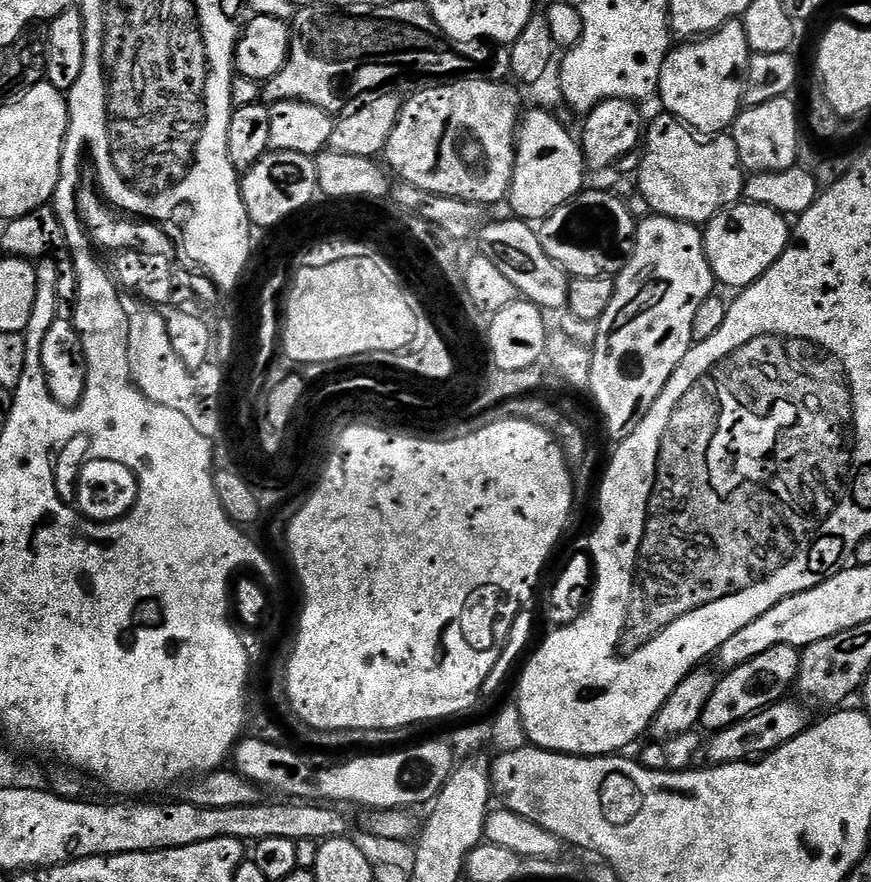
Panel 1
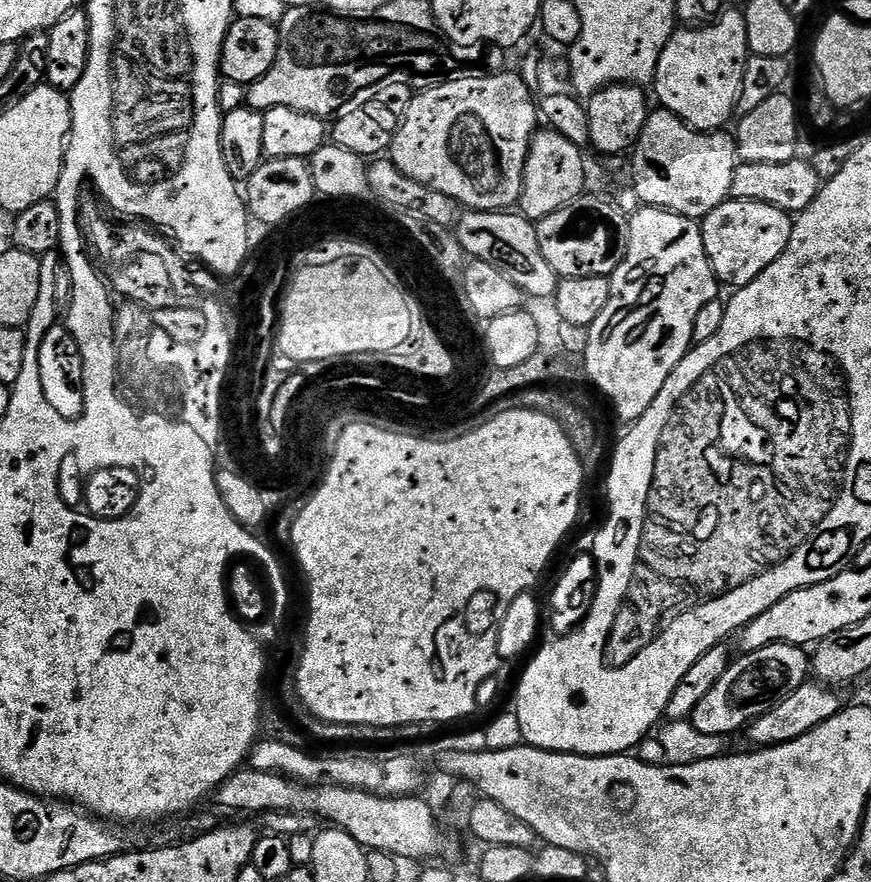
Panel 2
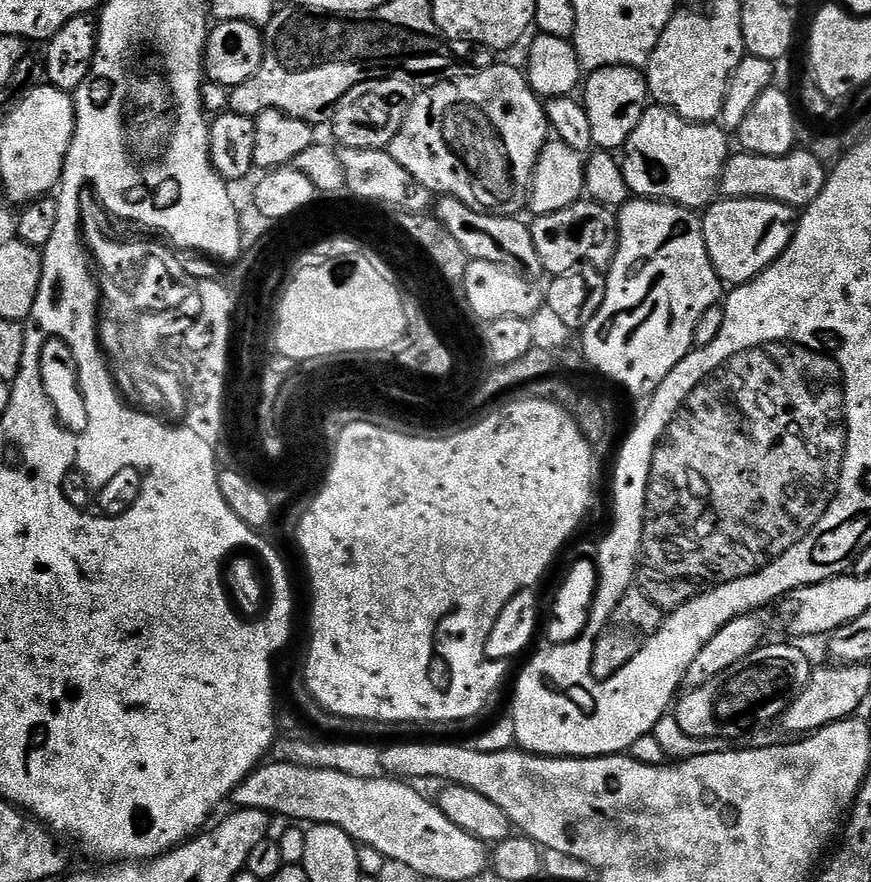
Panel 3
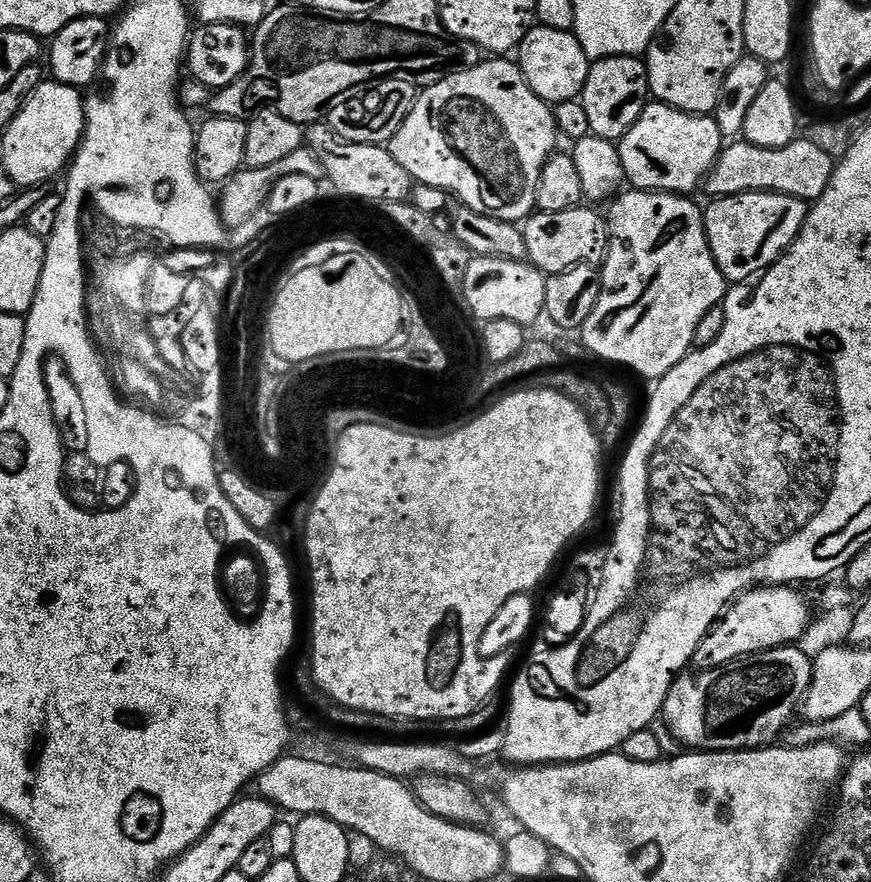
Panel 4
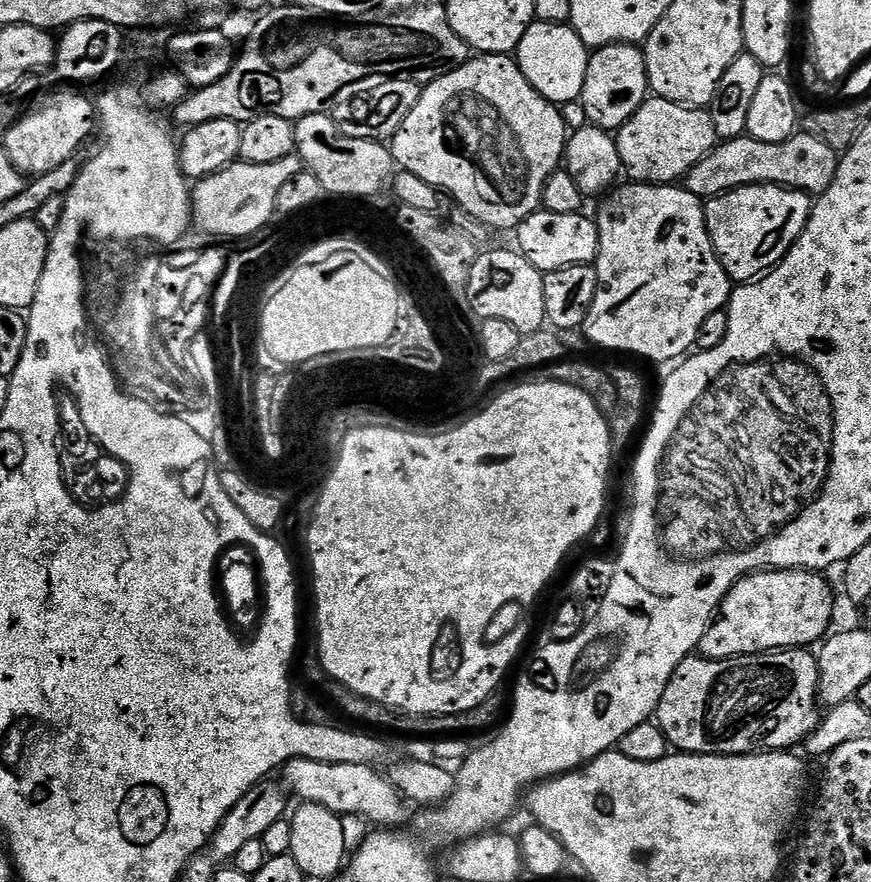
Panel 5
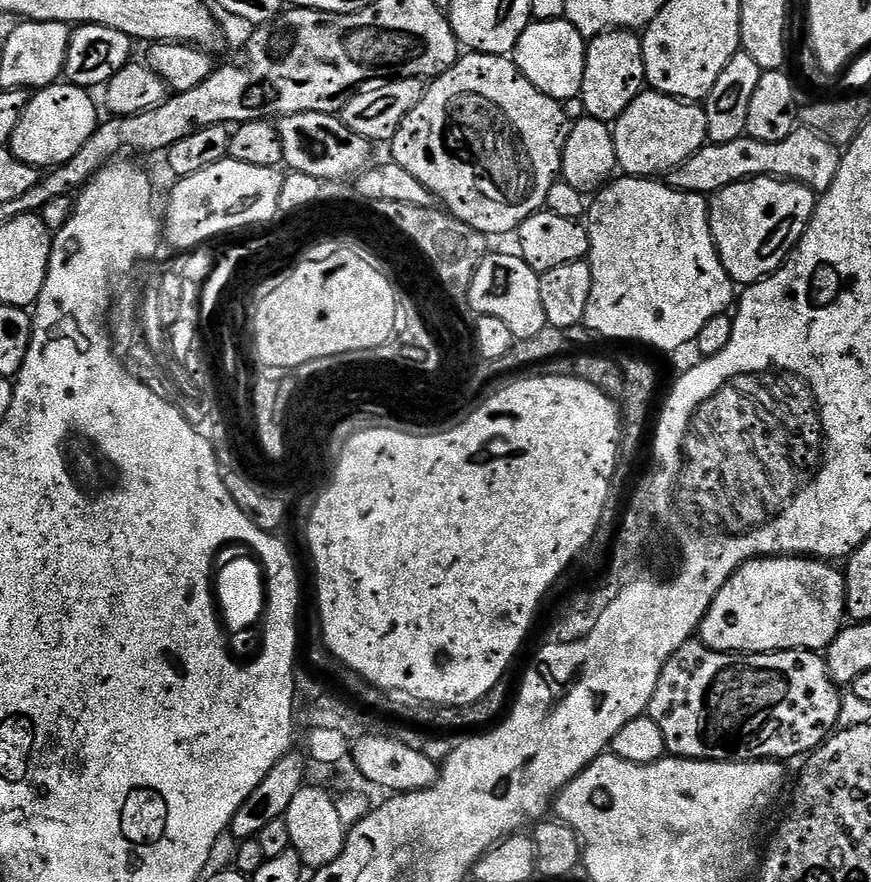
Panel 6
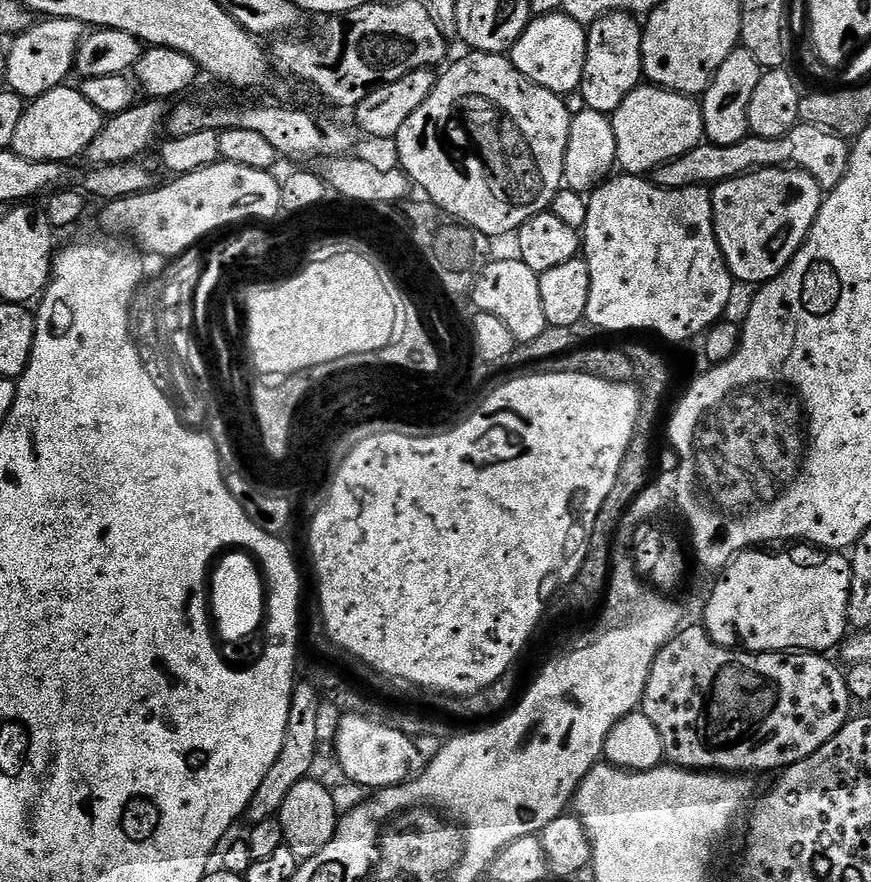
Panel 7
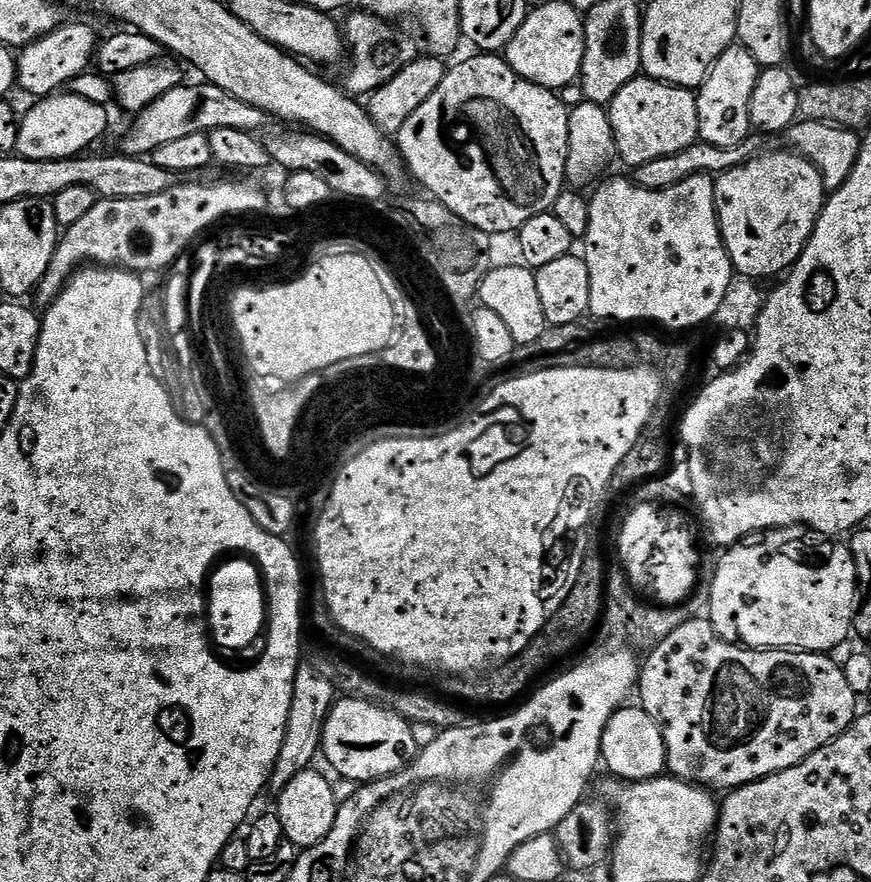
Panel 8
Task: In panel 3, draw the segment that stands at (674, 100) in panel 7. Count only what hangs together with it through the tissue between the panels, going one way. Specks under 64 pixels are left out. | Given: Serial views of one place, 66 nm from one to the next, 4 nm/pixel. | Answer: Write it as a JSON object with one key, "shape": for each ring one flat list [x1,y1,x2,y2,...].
{"shape":[[649,106,622,149,629,193,636,198,662,200,693,210,707,209,717,199,720,176,728,165,728,140,729,133,719,123,696,124,682,119,669,108]]}

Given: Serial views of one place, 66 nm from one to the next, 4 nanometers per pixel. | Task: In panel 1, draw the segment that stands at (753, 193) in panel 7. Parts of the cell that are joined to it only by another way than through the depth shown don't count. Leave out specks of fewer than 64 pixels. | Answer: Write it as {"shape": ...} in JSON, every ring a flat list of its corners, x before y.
{"shape":[[737,202,721,210,713,220,708,221,703,233,704,253,712,267,713,277,719,283,721,280,728,288,736,288,735,290,749,288,758,277,766,274,766,270,770,270,770,266,774,266,777,258,790,246,790,224,784,213,747,202]]}

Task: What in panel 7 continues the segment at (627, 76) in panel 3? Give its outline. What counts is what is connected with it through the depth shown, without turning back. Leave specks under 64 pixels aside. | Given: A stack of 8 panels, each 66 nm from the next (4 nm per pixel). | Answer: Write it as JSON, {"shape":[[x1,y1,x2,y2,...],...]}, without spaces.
{"shape":[[607,12,593,24,587,25,588,49,585,68,582,70,579,92,590,111,611,114,626,102,626,94,640,87,644,76,642,24,635,15,627,12]]}

